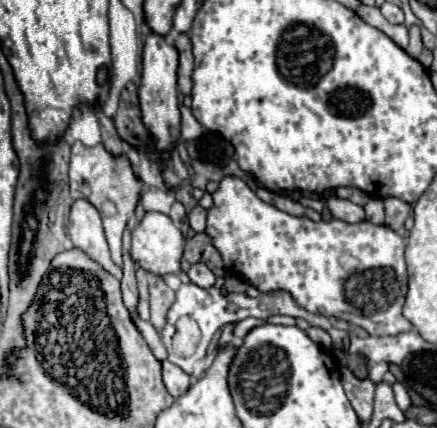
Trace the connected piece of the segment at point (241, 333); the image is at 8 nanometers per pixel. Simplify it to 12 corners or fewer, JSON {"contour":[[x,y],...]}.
{"contour":[[246,318],[235,324],[233,335],[242,340],[252,328],[264,323]]}

